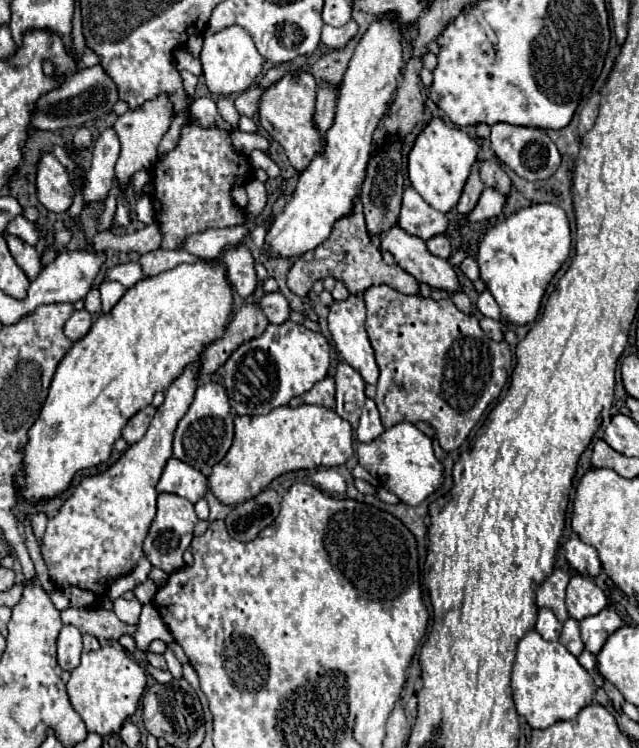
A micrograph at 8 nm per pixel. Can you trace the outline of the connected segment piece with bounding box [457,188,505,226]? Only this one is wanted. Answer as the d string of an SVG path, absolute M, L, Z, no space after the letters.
M485 188L481 192L481 198L477 202L477 206L463 214L459 220L457 220L457 226L465 226L467 222L483 222L483 220L489 220L493 216L499 216L503 212L503 204L505 204L505 196L499 194L497 190L491 190L491 188Z

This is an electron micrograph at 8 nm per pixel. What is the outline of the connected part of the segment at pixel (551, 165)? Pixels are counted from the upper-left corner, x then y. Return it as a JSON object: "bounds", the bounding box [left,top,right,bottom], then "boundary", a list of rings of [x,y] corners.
{"bounds":[491,122,561,182],"boundary":[[[507,122],[493,124],[491,126],[491,148],[503,164],[507,164],[513,172],[517,172],[521,178],[531,180],[531,182],[549,178],[561,164],[561,154],[543,128],[513,126]]]}

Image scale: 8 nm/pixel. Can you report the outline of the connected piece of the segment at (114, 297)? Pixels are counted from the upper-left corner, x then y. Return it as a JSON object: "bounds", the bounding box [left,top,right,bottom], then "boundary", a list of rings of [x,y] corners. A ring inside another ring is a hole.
{"bounds":[99,282,125,312],"boundary":[[[103,282],[99,286],[99,292],[101,292],[101,302],[103,302],[103,312],[109,312],[117,302],[119,298],[125,294],[125,286],[119,284],[119,282]]]}

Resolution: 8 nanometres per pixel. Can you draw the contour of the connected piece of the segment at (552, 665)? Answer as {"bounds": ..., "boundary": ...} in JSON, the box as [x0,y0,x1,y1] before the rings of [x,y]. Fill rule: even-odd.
{"bounds":[511,630,595,730],"boundary":[[[531,630],[519,640],[511,690],[517,714],[521,714],[531,728],[543,730],[555,722],[573,720],[581,708],[591,704],[595,686],[587,670],[561,642],[547,642],[539,632]]]}

